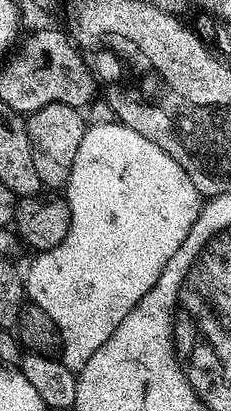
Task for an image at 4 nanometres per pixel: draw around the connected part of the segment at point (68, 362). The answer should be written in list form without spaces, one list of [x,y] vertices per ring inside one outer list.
[[[118,120],[110,121],[99,122],[96,126],[88,125],[81,136],[81,148],[77,148],[77,157],[73,159],[73,172],[65,187],[65,197],[71,209],[71,227],[65,240],[61,240],[61,244],[57,244],[52,250],[36,253],[31,267],[25,270],[26,297],[37,303],[53,319],[53,324],[57,324],[61,336],[61,360],[65,364],[65,368],[76,372],[85,368],[85,364],[89,364],[89,356],[93,356],[93,352],[97,352],[97,348],[101,348],[101,344],[105,344],[105,340],[109,340],[109,336],[113,336],[113,332],[121,324],[121,320],[125,320],[125,316],[129,316],[129,312],[139,303],[141,296],[145,296],[145,292],[149,292],[149,288],[153,288],[153,284],[157,284],[165,264],[169,264],[173,252],[177,252],[177,248],[181,248],[185,236],[189,236],[201,209],[199,189],[193,184],[193,180],[189,180],[185,168],[181,168],[181,164],[177,164],[177,160],[173,160],[168,154],[161,152],[161,148],[157,148],[157,144],[153,144],[153,140],[145,140],[145,136],[141,136],[141,132],[133,132],[133,128],[123,125]]]

